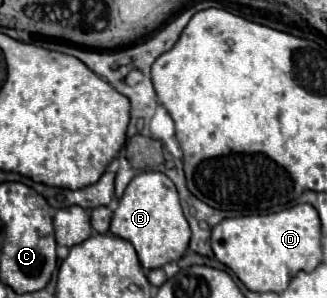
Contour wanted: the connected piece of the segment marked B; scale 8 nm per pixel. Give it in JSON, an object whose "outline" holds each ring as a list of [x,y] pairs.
{"outline":[[[145,171],[127,185],[125,195],[119,199],[119,207],[113,213],[109,233],[135,247],[145,271],[179,261],[187,253],[191,239],[191,229],[183,215],[177,189],[171,179],[159,171]]]}

